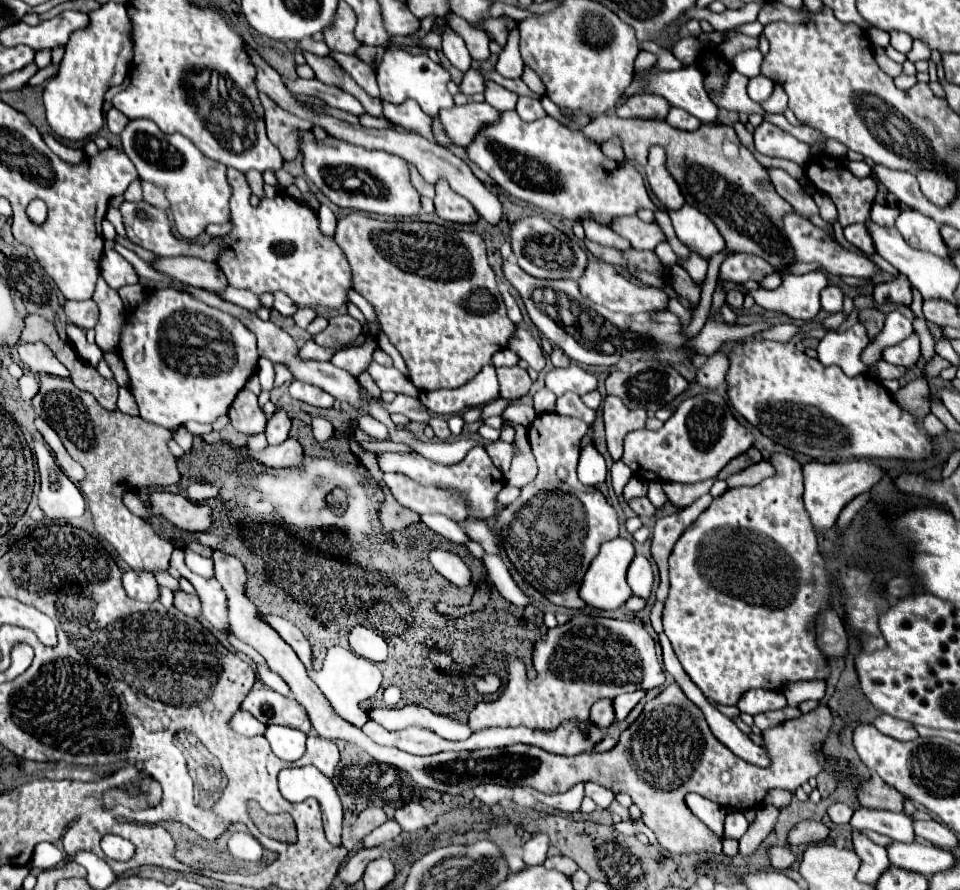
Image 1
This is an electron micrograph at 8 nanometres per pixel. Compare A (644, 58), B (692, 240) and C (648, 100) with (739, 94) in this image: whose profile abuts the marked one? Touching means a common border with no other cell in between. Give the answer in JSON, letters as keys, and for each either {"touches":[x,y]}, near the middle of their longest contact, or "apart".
{"A":"apart","B":"apart","C":"apart"}

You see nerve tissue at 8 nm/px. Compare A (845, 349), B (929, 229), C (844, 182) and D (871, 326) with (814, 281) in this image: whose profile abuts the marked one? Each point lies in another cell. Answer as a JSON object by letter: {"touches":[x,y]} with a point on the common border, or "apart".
{"A":"apart","B":"apart","C":"apart","D":"apart"}

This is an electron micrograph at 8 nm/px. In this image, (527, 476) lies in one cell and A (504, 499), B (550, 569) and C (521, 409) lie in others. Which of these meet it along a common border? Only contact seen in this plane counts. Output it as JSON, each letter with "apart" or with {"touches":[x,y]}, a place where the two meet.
{"A":{"touches":[512,485]},"B":{"touches":[534,458]},"C":{"touches":[515,421]}}

